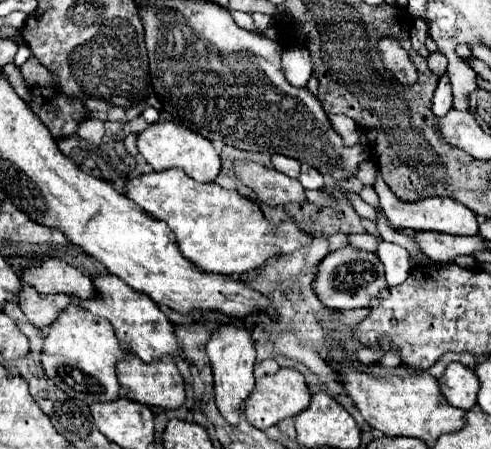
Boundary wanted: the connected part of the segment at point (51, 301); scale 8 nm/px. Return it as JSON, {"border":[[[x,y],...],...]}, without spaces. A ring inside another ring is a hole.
{"border":[[[25,285],[23,293],[21,293],[21,311],[25,313],[25,317],[39,329],[49,327],[57,321],[57,315],[67,309],[71,303],[69,295],[47,295],[43,297],[37,289]]]}

